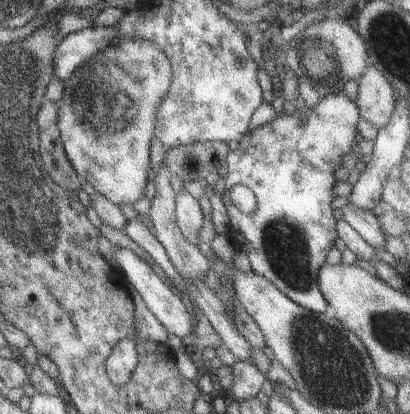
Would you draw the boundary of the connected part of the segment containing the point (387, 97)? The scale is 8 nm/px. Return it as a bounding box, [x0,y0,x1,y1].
[354,62,394,129]

